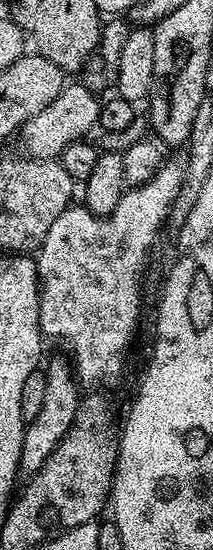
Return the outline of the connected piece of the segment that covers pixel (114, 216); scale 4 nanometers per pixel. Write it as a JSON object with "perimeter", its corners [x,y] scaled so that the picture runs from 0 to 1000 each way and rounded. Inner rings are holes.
{"perimeter":[[[784,293],[742,304],[714,327],[610,338],[563,356],[563,371],[493,393],[437,389],[385,371],[315,375],[225,415],[197,445],[169,456],[178,478],[178,565],[188,596],[221,616],[277,615],[310,627],[305,642],[390,704],[460,705],[549,691],[592,665],[592,642],[629,622],[648,584],[667,578],[667,496],[704,469],[704,453],[742,440],[761,409],[784,409],[798,380],[873,324],[850,300]]]}

